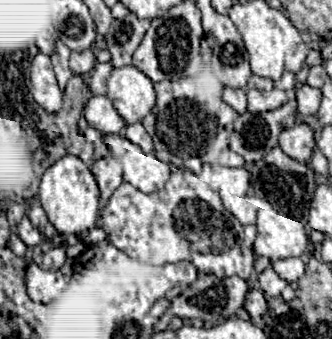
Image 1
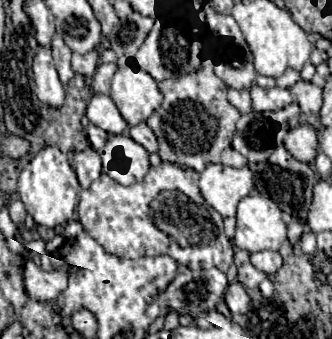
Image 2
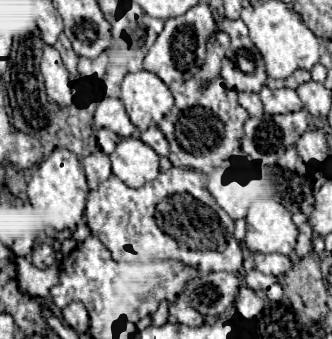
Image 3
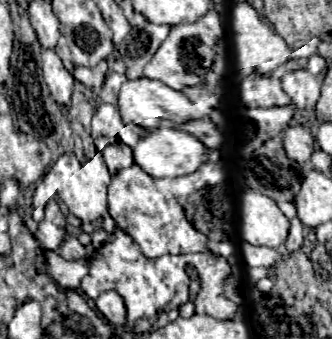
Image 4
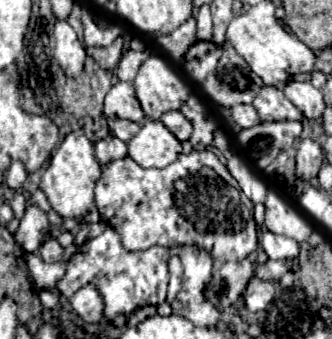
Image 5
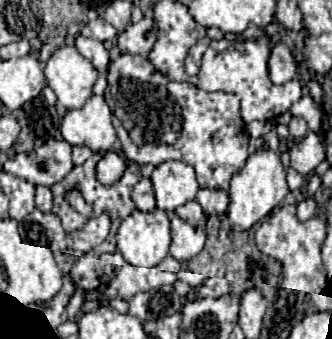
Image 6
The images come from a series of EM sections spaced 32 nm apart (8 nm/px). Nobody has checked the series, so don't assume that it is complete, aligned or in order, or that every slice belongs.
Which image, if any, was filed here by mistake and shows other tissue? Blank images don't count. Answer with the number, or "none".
none

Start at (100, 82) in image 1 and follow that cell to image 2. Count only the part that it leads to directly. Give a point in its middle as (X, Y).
(101, 83)

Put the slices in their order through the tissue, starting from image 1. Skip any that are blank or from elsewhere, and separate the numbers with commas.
1, 2, 3, 4, 5, 6

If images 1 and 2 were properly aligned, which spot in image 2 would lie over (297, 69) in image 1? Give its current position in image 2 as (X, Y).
(300, 70)

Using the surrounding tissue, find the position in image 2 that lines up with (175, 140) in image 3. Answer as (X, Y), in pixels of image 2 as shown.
(166, 137)

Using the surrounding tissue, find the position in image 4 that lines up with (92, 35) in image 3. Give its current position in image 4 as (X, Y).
(92, 42)

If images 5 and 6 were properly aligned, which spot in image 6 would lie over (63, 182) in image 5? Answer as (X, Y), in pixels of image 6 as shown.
(267, 185)

